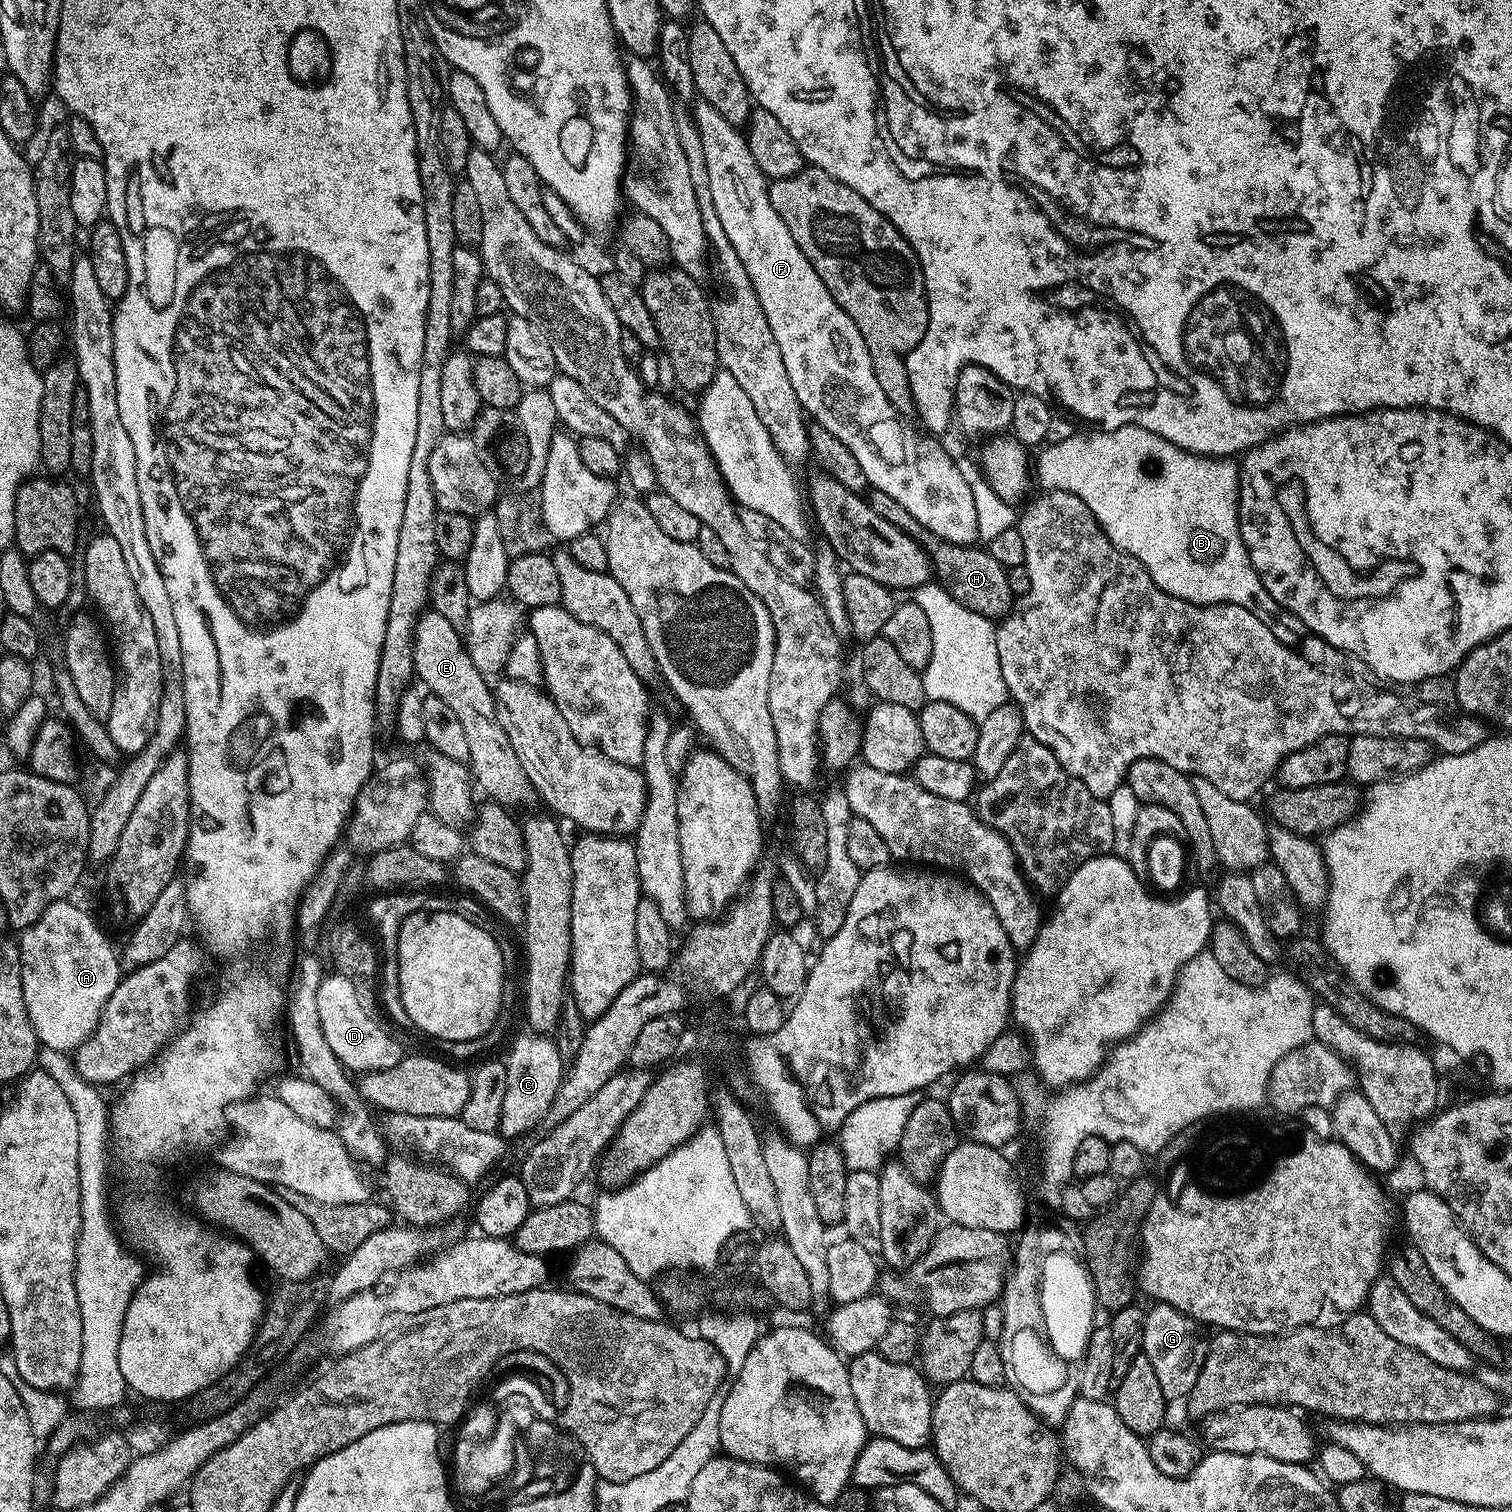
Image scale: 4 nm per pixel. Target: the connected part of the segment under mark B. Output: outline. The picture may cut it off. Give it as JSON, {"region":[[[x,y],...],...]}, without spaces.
{"region":[[[1127,424],[1121,428],[1107,430],[1084,431],[1088,432],[1080,432],[1077,436],[1068,436],[1065,440],[1058,441],[1057,444],[1049,443],[1043,449],[1045,452],[1041,454],[1040,461],[1037,464],[1035,461],[1034,472],[1035,475],[1036,472],[1040,475],[1045,489],[1069,492],[1082,498],[1082,502],[1086,502],[1086,506],[1090,506],[1096,520],[1103,525],[1104,532],[1108,537],[1123,552],[1128,552],[1134,558],[1138,558],[1138,562],[1142,562],[1142,566],[1146,566],[1150,578],[1154,578],[1156,585],[1162,590],[1166,590],[1166,594],[1170,594],[1174,598],[1189,600],[1195,604],[1237,604],[1243,608],[1251,608],[1260,614],[1277,611],[1277,600],[1266,590],[1266,586],[1260,580],[1260,573],[1250,562],[1248,548],[1242,542],[1242,534],[1240,533],[1240,470],[1235,459],[1221,458],[1219,455],[1201,455],[1196,451],[1188,451],[1167,440],[1164,436],[1159,436],[1156,432],[1138,427],[1137,424]]]}

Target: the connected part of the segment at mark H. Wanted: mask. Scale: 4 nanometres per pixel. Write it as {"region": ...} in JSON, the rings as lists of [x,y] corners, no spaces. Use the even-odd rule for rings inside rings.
{"region":[[[871,489],[868,501],[880,518],[886,518],[890,524],[894,524],[916,543],[932,542],[926,550],[935,583],[943,587],[958,604],[991,620],[1003,619],[1013,611],[1014,597],[1010,590],[1007,569],[991,558],[985,549],[978,550],[979,547],[976,546],[962,547],[949,544],[947,541],[935,540],[933,533],[926,530],[904,506],[899,505],[894,498],[890,498],[882,491]]]}

